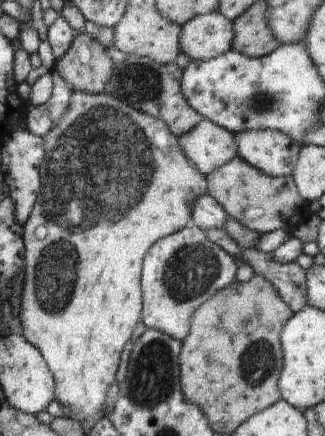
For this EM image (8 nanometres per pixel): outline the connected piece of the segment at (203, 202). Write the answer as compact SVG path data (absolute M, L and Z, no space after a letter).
M208 193L197 198L196 207L192 209L190 224L204 231L225 227L230 215L227 210Z

